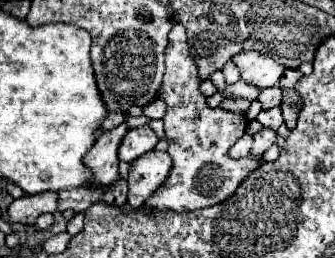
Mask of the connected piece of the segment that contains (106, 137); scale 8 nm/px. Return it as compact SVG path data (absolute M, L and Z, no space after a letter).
M122 122L120 126L112 128L112 130L104 130L94 148L86 154L84 162L90 166L90 170L94 172L90 182L98 184L98 186L108 186L114 184L116 180L120 180L120 172L118 172L118 144L122 142L122 138L126 136L126 132L130 130L128 122Z

